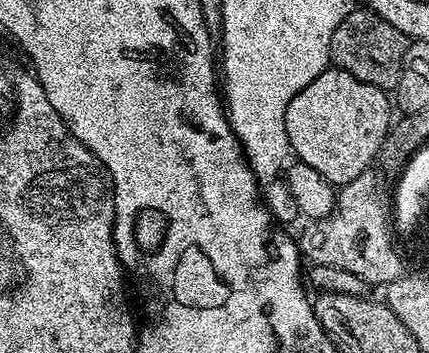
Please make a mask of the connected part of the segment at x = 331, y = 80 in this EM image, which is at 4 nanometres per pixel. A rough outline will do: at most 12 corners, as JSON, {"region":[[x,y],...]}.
{"region":[[336,67],[287,103],[292,156],[335,187],[390,136],[390,94]]}

